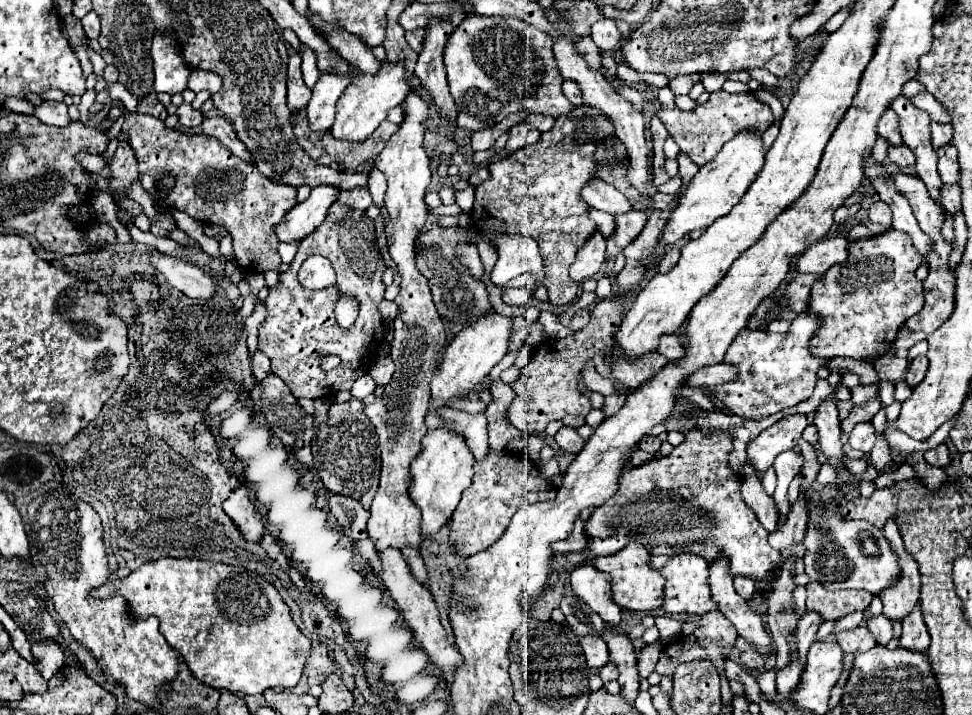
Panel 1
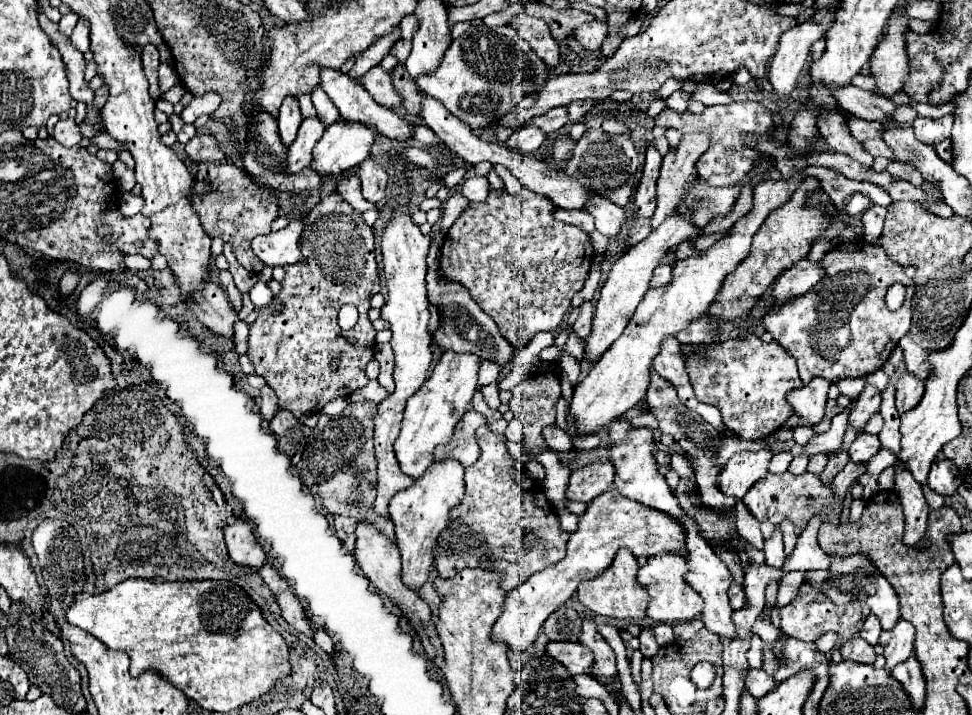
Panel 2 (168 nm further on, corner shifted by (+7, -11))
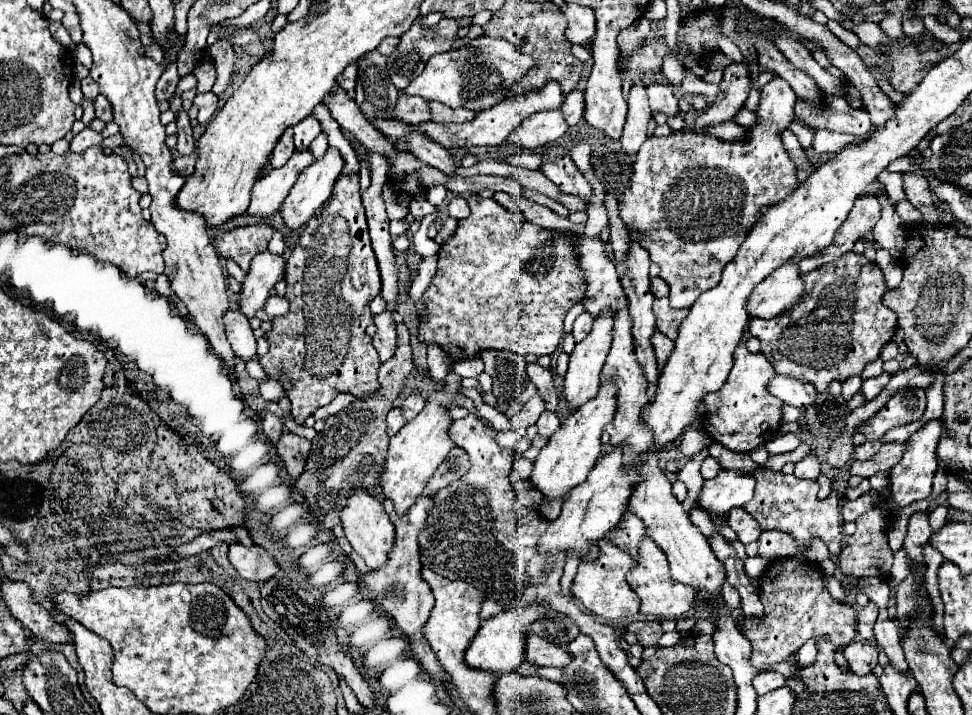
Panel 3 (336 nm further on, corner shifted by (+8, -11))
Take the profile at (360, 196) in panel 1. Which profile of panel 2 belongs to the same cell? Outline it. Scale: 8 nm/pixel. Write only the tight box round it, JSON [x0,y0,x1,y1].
[337,176,381,212]

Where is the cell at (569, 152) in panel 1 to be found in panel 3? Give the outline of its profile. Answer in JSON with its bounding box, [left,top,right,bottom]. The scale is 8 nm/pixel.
[420,196,584,360]

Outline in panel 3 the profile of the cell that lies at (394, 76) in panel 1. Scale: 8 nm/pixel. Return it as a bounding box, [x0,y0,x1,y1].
[280,146,344,230]

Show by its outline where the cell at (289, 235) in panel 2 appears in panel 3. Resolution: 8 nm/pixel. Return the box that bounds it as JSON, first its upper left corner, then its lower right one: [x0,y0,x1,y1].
[238,252,286,316]

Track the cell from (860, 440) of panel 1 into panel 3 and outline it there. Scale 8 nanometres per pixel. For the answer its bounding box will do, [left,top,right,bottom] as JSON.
[856,440,882,460]

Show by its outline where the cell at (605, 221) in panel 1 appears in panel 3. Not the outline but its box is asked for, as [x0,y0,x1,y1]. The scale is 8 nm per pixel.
[494,192,578,232]

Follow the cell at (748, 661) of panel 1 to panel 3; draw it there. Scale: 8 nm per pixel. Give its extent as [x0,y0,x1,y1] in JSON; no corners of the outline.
[754,672,784,694]

